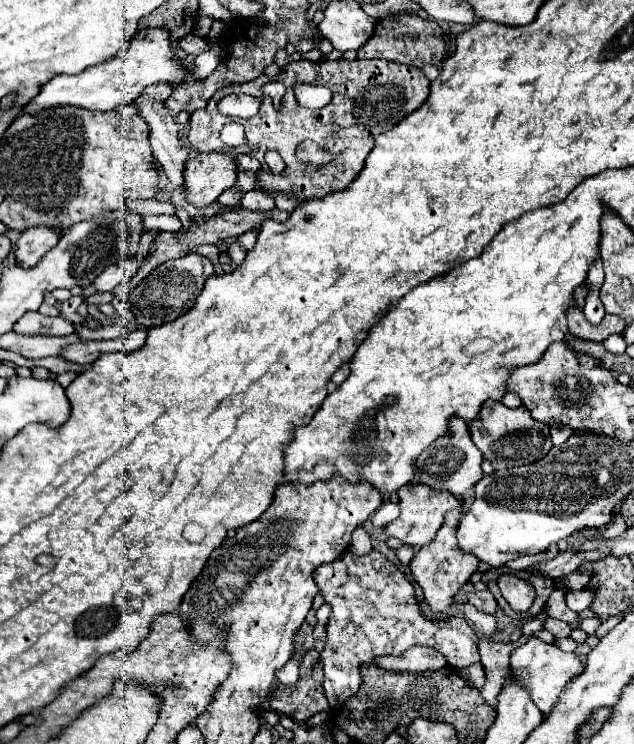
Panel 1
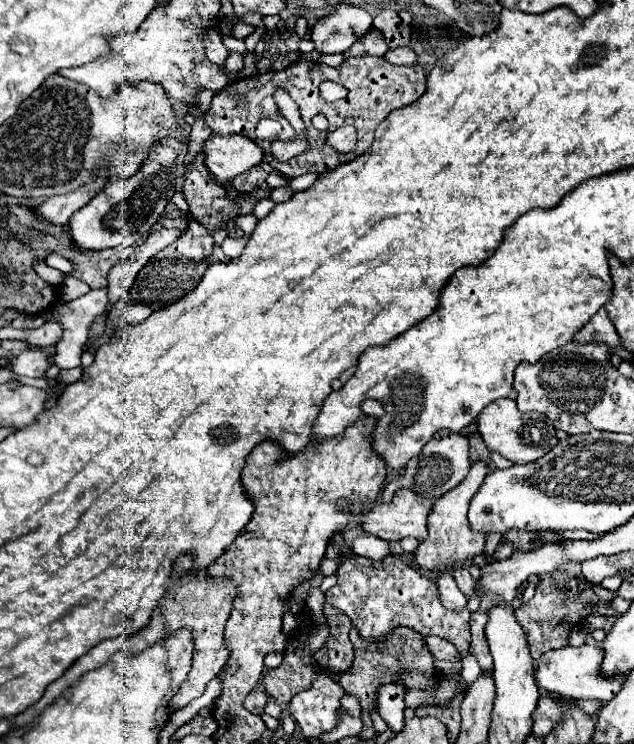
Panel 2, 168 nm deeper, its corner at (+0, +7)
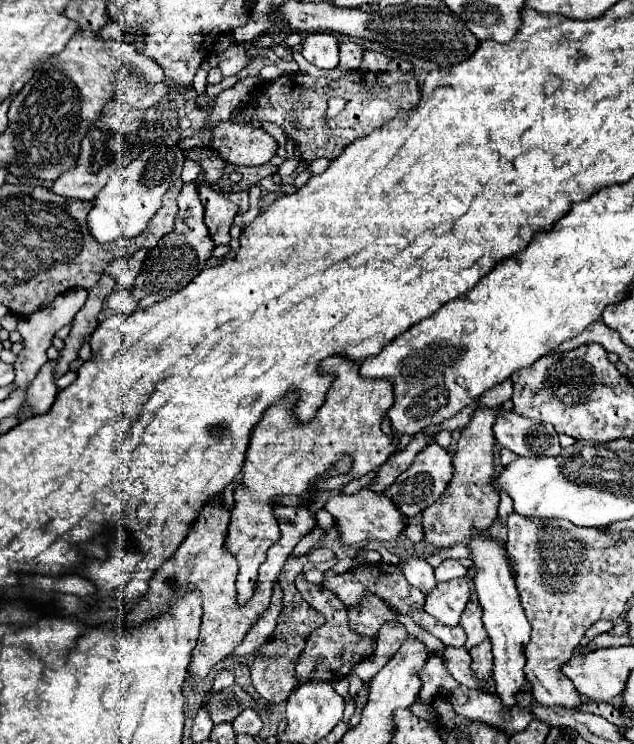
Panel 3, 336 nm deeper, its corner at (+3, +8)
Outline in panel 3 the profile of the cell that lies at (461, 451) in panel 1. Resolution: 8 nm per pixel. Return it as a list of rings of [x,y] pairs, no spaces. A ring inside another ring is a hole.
[[[430,444],[416,456],[410,468],[394,480],[394,484],[388,488],[388,496],[406,518],[416,518],[420,516],[420,512],[424,512],[428,506],[432,506],[442,496],[446,484],[452,478],[452,472],[454,472],[452,456],[442,446]]]

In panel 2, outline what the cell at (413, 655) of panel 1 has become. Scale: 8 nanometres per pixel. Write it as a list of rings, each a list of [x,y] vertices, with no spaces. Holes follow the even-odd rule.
[[[427,637],[425,639],[425,647],[431,651],[431,655],[435,659],[447,659],[447,661],[455,661],[459,655],[457,649],[453,649],[453,645],[445,639],[439,639],[439,637]]]

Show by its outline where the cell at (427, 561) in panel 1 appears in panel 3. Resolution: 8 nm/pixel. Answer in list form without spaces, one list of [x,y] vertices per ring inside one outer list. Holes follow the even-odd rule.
[[[500,404],[498,408],[478,408],[468,426],[462,430],[458,446],[452,454],[454,476],[446,486],[446,492],[442,492],[442,500],[422,512],[422,522],[426,526],[426,544],[434,548],[466,544],[472,532],[478,532],[478,528],[486,530],[492,526],[500,502],[498,488],[494,488],[496,440],[492,434],[492,424],[500,408],[504,408],[504,404]]]

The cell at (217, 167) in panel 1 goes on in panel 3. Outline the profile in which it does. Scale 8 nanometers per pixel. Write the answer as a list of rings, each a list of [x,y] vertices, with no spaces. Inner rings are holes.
[[[222,122],[212,130],[212,150],[218,150],[224,160],[236,166],[260,166],[260,164],[268,164],[272,156],[276,156],[278,142],[262,128],[254,128],[248,124],[240,126],[232,122]]]

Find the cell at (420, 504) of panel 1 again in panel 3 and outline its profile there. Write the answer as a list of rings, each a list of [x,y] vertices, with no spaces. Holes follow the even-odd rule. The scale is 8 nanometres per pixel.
[[[362,488],[354,496],[346,496],[346,494],[332,496],[324,504],[324,510],[328,510],[334,516],[338,536],[340,536],[342,544],[348,544],[348,546],[350,544],[362,544],[366,540],[378,540],[378,542],[396,540],[396,536],[404,530],[404,516],[394,506],[394,502],[388,500],[388,496],[374,494],[368,488]]]

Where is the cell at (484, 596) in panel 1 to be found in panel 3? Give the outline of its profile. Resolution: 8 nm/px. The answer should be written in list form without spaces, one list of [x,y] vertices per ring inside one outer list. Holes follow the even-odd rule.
[[[444,560],[438,568],[436,568],[436,580],[438,582],[446,582],[446,580],[454,580],[454,578],[462,578],[466,576],[466,568],[458,562],[458,560]]]

